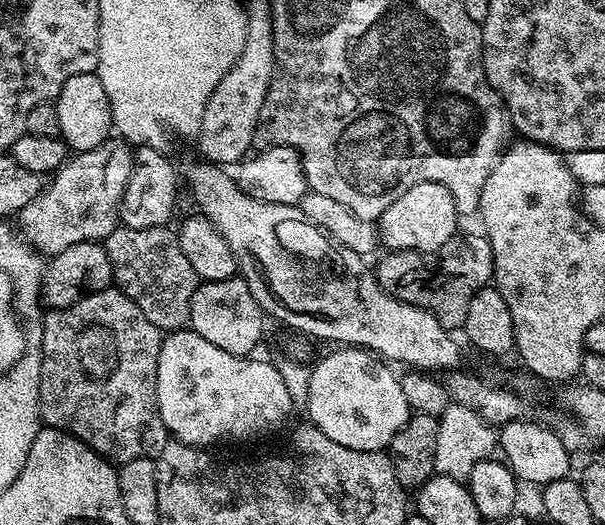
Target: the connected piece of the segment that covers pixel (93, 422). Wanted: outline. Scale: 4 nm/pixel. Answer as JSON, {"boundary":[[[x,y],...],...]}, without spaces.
{"boundary":[[[118,288],[90,294],[74,302],[72,306],[48,309],[43,315],[43,363],[39,389],[40,419],[52,430],[63,430],[67,434],[72,434],[74,438],[80,438],[89,448],[93,448],[102,458],[106,458],[112,464],[122,464],[142,458],[158,458],[169,440],[165,424],[161,420],[161,412],[157,408],[157,360],[161,356],[163,339],[164,335],[161,331],[153,324],[149,324],[149,320],[145,320],[145,312],[141,312],[141,308],[137,308],[137,304],[133,304],[133,300],[129,300],[129,296],[122,294]]]}

